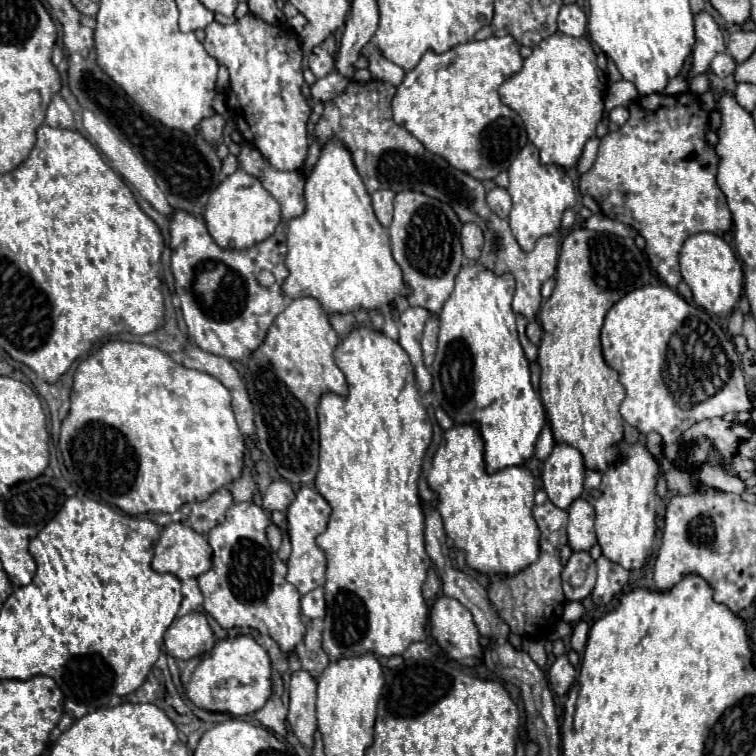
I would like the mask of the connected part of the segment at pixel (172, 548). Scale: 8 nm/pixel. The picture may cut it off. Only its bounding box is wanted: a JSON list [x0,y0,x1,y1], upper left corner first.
[153,522,211,580]

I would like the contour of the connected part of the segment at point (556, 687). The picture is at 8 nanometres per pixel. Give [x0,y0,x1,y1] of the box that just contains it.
[549,656,575,696]

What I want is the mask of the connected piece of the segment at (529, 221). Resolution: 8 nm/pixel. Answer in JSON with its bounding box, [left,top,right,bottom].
[507,144,577,250]

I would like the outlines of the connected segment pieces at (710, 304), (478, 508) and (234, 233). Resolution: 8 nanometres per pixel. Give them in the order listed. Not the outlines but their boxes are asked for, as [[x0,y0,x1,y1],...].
[[681,232,743,316],[427,422,539,574],[203,170,281,250]]

